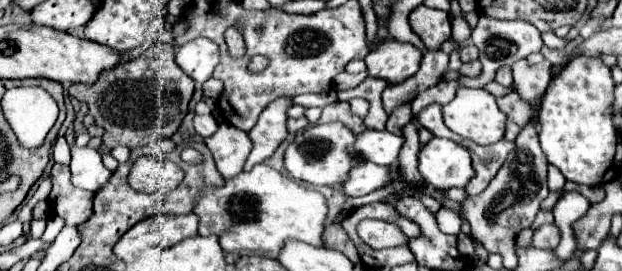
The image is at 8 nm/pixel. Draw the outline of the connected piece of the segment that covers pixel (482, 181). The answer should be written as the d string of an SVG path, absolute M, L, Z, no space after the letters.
M447 127L441 129L441 131L445 131L445 135L441 135L441 137L453 139L455 143L463 145L471 153L475 175L465 185L465 189L467 189L469 195L477 195L477 193L481 193L489 185L489 181L497 175L499 167L503 165L503 161L507 159L509 151L513 149L513 143L511 141L505 141L505 139L499 141L499 143L493 143L493 145L477 145L473 141L467 141L467 139L455 135Z

